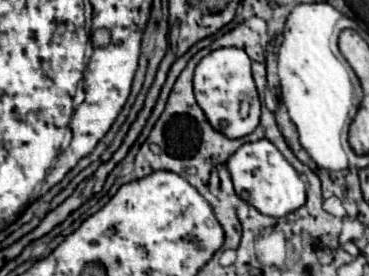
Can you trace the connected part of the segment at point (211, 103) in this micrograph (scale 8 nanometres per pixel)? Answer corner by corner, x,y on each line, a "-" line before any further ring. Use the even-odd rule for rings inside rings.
220,48
204,56
198,62
194,72
194,94
196,94
198,106
208,116
208,122
210,122
210,116
214,116
214,112
236,110
236,106
244,104
244,100
246,100
246,106
260,106
254,78
250,72
248,54
240,48

